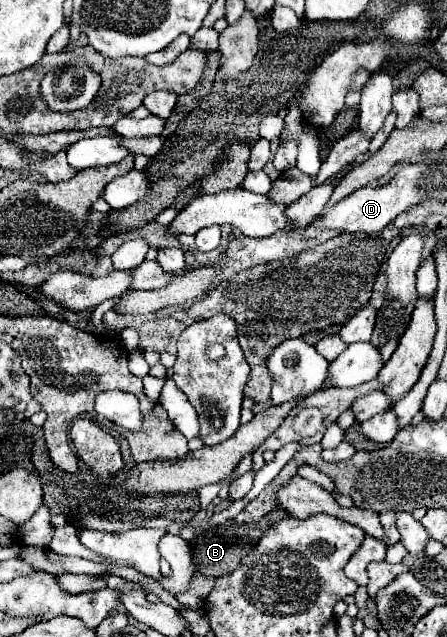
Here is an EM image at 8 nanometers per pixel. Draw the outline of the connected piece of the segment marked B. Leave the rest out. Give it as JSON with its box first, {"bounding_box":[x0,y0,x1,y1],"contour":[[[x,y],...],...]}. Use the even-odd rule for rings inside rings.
{"bounding_box":[190,511,284,577],"contour":[[[272,511],[268,515],[264,515],[258,523],[236,523],[236,521],[226,521],[222,525],[216,525],[216,527],[208,527],[206,531],[202,531],[200,535],[194,537],[194,543],[190,543],[192,547],[192,557],[194,557],[194,563],[196,563],[196,571],[202,573],[202,575],[208,575],[208,577],[222,577],[222,575],[228,575],[232,573],[238,565],[240,565],[240,559],[252,551],[252,547],[256,545],[256,541],[262,537],[262,533],[272,525],[276,523],[280,517],[284,517],[284,511]]]}

